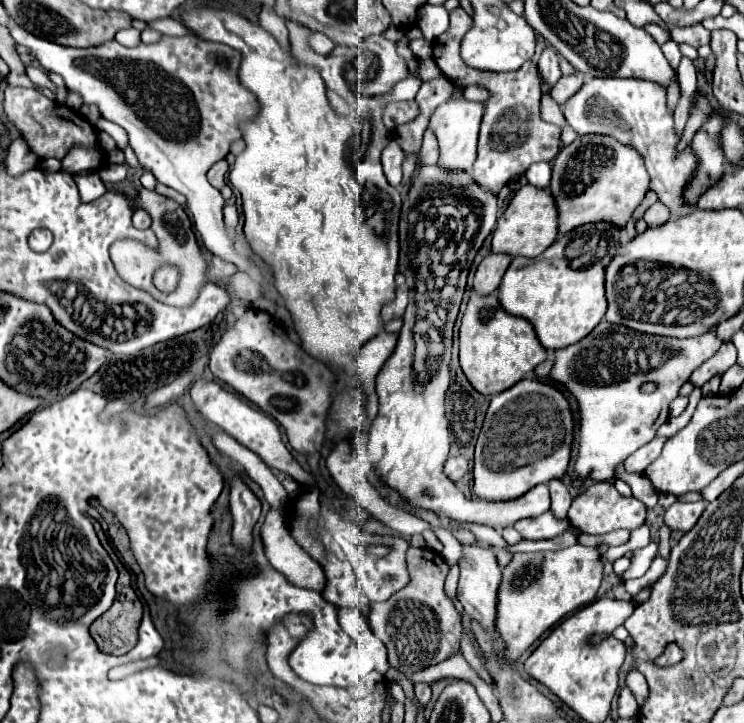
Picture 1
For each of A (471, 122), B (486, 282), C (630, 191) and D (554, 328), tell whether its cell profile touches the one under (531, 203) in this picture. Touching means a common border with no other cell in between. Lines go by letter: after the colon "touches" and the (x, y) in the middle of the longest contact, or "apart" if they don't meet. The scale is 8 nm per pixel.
A: apart
B: touches (501, 252)
C: touches (556, 211)
D: touches (536, 255)

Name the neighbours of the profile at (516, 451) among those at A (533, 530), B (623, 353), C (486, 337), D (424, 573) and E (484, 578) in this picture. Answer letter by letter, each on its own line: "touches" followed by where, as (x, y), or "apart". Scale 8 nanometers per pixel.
A: apart
B: touches (557, 386)
C: touches (512, 385)
D: apart
E: apart

